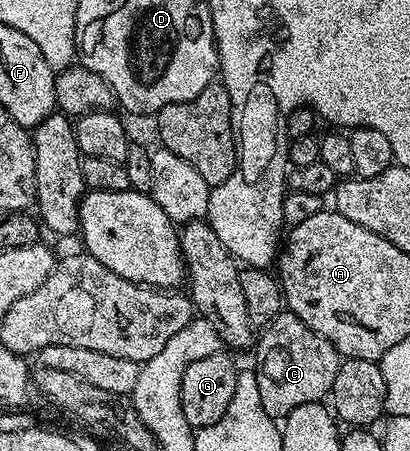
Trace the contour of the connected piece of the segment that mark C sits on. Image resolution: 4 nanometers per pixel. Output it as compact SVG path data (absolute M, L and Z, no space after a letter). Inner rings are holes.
M287 310L271 320L263 332L264 337L261 340L259 337L254 348L260 363L255 369L259 397L266 414L280 422L298 406L323 401L331 393L334 374L338 374L342 357L330 341L322 338L322 334L310 330L302 318Z

